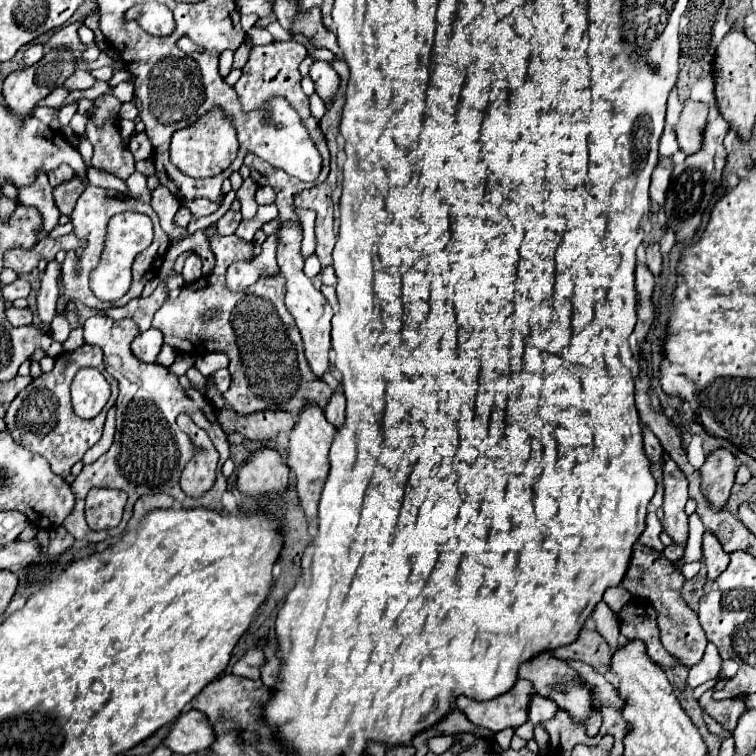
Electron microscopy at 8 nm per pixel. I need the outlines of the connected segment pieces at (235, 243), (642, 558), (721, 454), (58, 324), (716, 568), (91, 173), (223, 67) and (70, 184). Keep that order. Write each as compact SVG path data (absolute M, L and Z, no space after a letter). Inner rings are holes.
M209 227L205 233L209 235L211 249L217 257L213 273L183 285L177 299L165 299L165 303L153 317L153 327L161 329L165 343L181 353L225 353L229 357L228 369L233 381L229 393L225 393L223 399L229 409L241 415L251 415L267 409L297 415L307 403L315 403L325 409L333 391L309 369L299 329L295 327L295 321L283 303L285 279L281 275L267 277L265 281L257 281L255 287L251 285L249 289L245 289L245 293L231 293L225 287L225 271L229 263L253 257L253 243L243 241L237 235L213 235L215 227ZM205 309L219 309L221 315L209 323L201 323L199 315Z
M635 543L633 545L633 555L629 561L629 569L621 581L621 587L627 589L633 597L641 597L647 599L655 605L657 613L659 613L659 625L661 625L661 639L665 649L669 649L669 653L673 653L675 657L681 659L683 665L695 665L701 661L705 645L707 645L707 637L697 621L697 613L683 601L681 597L681 589L685 585L685 577L681 571L673 569L673 563L669 559L663 557L663 567L661 567L661 553L645 547L643 543Z
M715 449L707 455L703 467L699 469L703 477L703 493L709 497L711 505L715 509L721 509L727 499L729 491L735 483L735 473L737 473L737 459L731 451L727 449Z
M65 311L57 313L55 319L51 321L51 331L49 331L49 335L51 335L55 341L63 343L63 341L69 337L69 331L71 331L71 325L69 325L69 321L67 321L67 313L65 313Z
M705 531L703 535L703 559L707 565L707 575L711 579L717 577L721 571L725 571L725 567L729 565L729 555L721 549L721 543L709 531Z
M92 167L87 168L87 177L90 185L104 189L113 189L130 196L125 181L115 175Z
M225 50L219 57L219 73L222 77L228 75L232 69L234 53L231 50Z
M77 177L71 179L71 181L67 181L67 183L61 183L59 187L53 189L55 205L59 207L59 211L61 211L63 215L71 215L71 211L73 211L75 203L77 203L79 195L83 193L83 189L85 189L85 187L81 185L81 181L77 181Z

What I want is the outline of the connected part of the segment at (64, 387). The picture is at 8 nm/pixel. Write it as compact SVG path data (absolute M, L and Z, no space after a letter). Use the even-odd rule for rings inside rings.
M81 345L75 351L65 351L55 359L55 367L49 373L41 373L39 377L33 377L33 381L13 399L13 403L7 407L5 413L5 423L7 423L7 431L11 433L11 437L23 445L29 451L35 451L39 455L43 455L49 465L51 471L59 477L69 477L71 475L71 467L83 459L85 451L93 447L93 443L97 443L97 439L101 437L103 431L103 423L105 423L105 415L107 411L115 405L117 401L117 393L119 393L119 385L117 379L111 377L105 367L103 367L103 353L101 347L97 345ZM83 367L93 367L97 371L103 373L103 377L107 379L107 383L111 385L111 397L107 401L107 405L103 407L103 411L93 417L93 419L81 419L75 415L73 405L71 405L71 395L69 395L69 387L73 383L73 377L79 369Z

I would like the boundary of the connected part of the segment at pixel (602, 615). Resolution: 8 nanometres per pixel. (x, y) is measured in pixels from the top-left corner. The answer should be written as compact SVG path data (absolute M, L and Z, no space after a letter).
M601 601L591 619L597 625L597 633L611 645L611 647L619 647L621 645L621 637L619 637L619 625L617 625L617 617L615 613L609 609L609 605L605 601Z

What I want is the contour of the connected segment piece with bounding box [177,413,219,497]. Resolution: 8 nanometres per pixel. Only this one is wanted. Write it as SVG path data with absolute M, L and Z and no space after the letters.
M179 415L177 423L185 429L185 433L189 433L189 437L193 437L195 445L203 449L203 453L197 455L197 459L193 459L181 473L181 489L189 497L201 497L201 485L215 485L219 453L213 447L209 435L197 427L189 415Z

